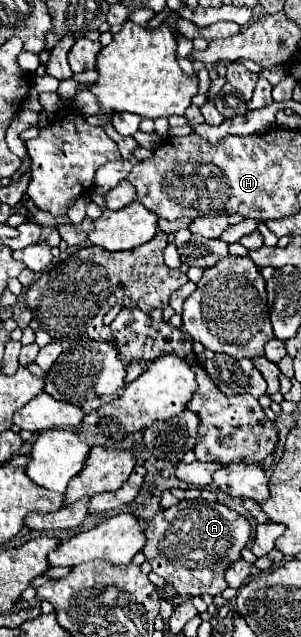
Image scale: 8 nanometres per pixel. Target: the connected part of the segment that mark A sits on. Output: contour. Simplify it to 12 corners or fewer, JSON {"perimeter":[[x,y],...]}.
{"perimeter":[[205,499],[149,521],[143,549],[179,595],[219,595],[251,523]]}

